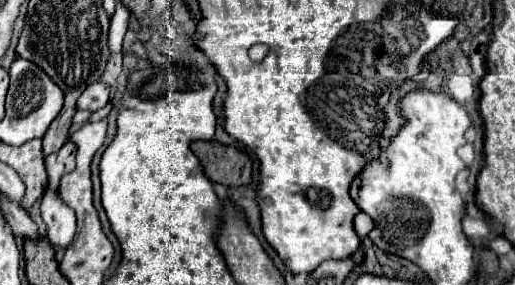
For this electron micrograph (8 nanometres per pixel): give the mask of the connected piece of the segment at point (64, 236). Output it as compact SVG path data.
M48 189L42 197L40 209L42 209L42 219L48 225L48 241L60 247L70 245L76 231L76 215L62 201L60 193Z

